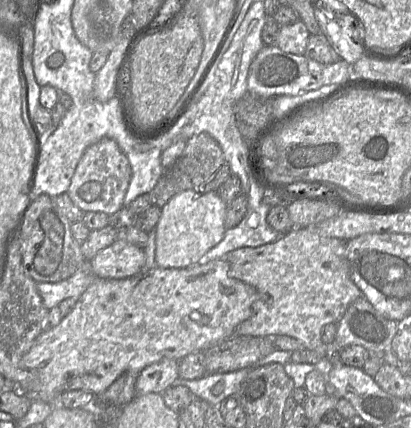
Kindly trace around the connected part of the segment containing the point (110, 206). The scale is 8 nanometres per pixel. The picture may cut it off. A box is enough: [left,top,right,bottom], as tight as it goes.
[68,138,132,215]

